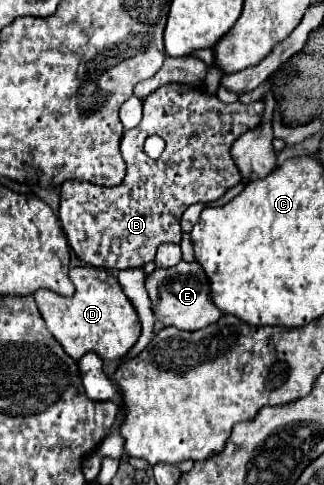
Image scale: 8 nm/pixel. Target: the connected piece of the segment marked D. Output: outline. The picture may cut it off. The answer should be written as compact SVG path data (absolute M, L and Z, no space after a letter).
M72 267L70 279L76 287L72 297L64 297L48 289L38 289L34 293L50 333L72 359L80 359L88 351L96 351L104 361L120 361L140 337L140 321L134 305L124 295L118 279L108 271L100 271L96 267Z

